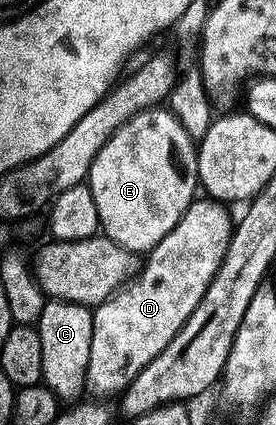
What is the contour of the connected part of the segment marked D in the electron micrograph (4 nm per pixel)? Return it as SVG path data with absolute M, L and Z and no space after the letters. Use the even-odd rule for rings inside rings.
M212 198L194 199L193 203L189 205L189 209L181 215L179 222L174 228L169 231L162 238L160 242L154 247L150 248L147 253L147 259L149 262L140 269L139 275L131 283L128 283L125 287L113 293L109 299L102 302L102 304L96 305L92 309L93 313L93 333L91 334L91 358L87 362L87 374L85 375L85 387L90 397L101 398L97 396L114 396L114 398L120 397L128 388L129 383L140 374L140 372L152 362L152 360L159 354L163 354L163 350L167 350L167 346L171 342L171 338L175 338L175 334L179 334L179 330L187 322L187 318L191 318L191 314L195 310L195 306L199 306L199 302L203 298L203 294L207 290L209 283L215 278L215 274L219 270L221 263L229 250L229 240L233 237L233 231L235 229L234 217L229 217L229 212L224 203L218 202Z

